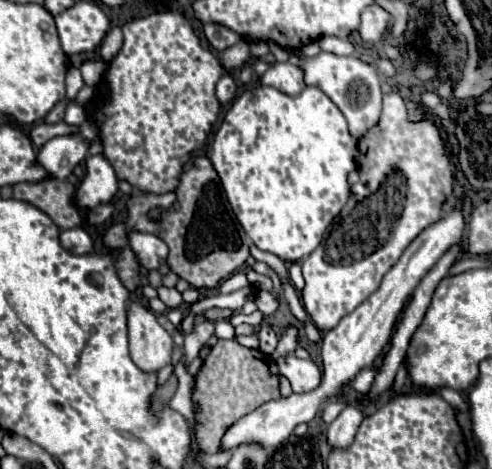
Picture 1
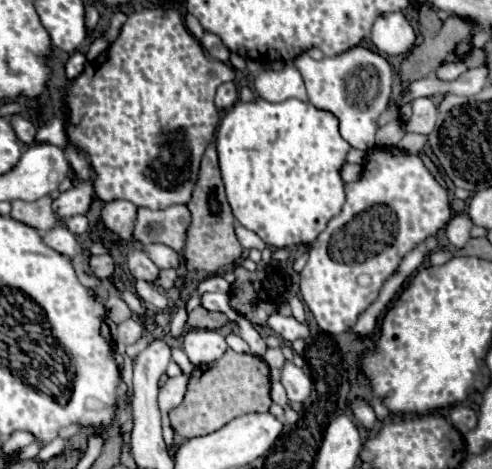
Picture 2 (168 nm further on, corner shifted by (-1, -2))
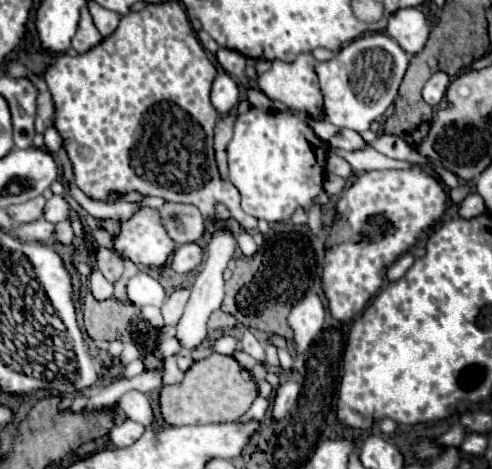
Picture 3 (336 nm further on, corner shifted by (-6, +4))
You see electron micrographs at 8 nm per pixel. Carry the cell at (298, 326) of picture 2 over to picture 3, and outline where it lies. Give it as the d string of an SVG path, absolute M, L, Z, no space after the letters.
M307 292L303 301L295 305L289 313L289 327L293 329L293 340L299 353L307 353L311 348L313 337L323 329L325 307L317 293Z

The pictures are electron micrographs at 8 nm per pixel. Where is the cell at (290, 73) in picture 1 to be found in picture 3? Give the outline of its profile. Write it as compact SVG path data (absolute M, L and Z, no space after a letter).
M303 53L299 55L295 61L287 63L287 61L273 61L271 69L265 71L257 85L259 89L275 101L281 101L285 107L289 109L299 109L299 111L307 111L311 115L311 119L319 119L323 113L323 97L319 91L319 83L317 83L317 75L313 71L313 67L317 65L317 61L313 59L311 53Z

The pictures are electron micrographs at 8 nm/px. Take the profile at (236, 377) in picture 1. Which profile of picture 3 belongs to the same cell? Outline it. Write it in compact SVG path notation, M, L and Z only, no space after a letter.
M209 355L207 359L195 361L193 367L185 373L185 379L179 385L165 385L161 391L161 415L169 425L199 425L199 423L225 423L225 421L237 421L243 417L251 403L257 399L257 383L253 375L237 363L235 357L231 355Z

